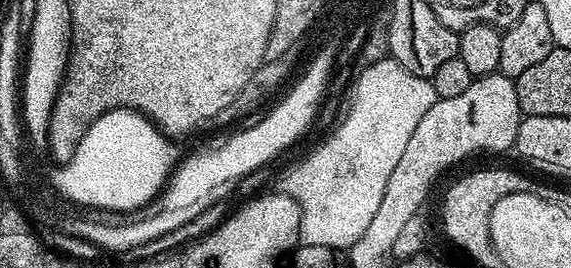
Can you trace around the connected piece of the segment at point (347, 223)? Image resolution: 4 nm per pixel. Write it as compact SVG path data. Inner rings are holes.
M391 57L377 61L374 65L363 68L359 73L361 75L357 77L356 88L352 91L352 104L348 107L348 116L337 125L336 132L325 143L318 144L301 163L294 164L289 169L288 176L284 179L283 194L288 195L300 206L299 242L306 245L326 245L333 249L347 249L354 245L354 241L358 241L358 237L362 237L362 233L366 233L366 225L370 225L374 213L378 213L378 205L382 202L382 193L386 193L386 181L390 181L390 173L394 173L398 161L402 158L402 152L405 151L406 144L409 143L410 137L414 133L414 129L418 129L418 121L422 121L426 109L430 109L430 105L434 105L438 98L436 86L433 85L431 79L423 79L406 69L402 69L402 65L398 65L395 59Z

